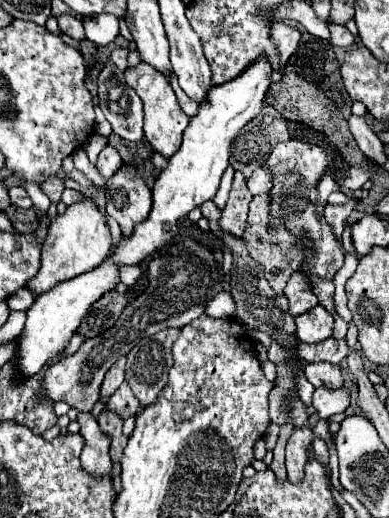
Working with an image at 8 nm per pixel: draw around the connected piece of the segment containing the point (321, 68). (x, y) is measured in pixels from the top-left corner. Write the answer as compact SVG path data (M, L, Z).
M305 34L299 42L299 48L287 60L285 66L287 68L283 70L281 80L269 86L265 104L271 104L285 120L307 124L313 130L325 134L329 142L341 152L347 164L361 162L363 152L357 148L347 128L347 118L351 116L351 98L349 94L345 94L345 88L341 86L339 62L335 60L333 46L327 40Z

